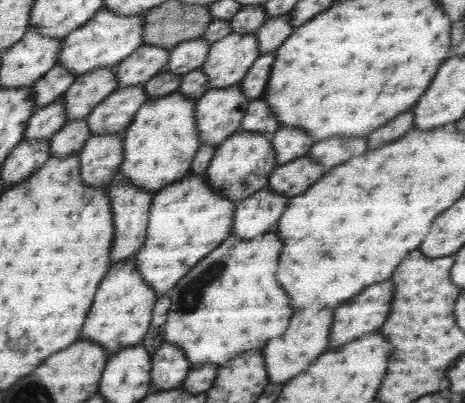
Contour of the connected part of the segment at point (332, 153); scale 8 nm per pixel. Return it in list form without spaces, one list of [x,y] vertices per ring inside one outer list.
[[[329,137],[315,142],[309,150],[309,159],[313,160],[324,174],[332,167],[348,162],[350,157],[362,155],[366,151],[364,139],[346,139],[346,137]]]

